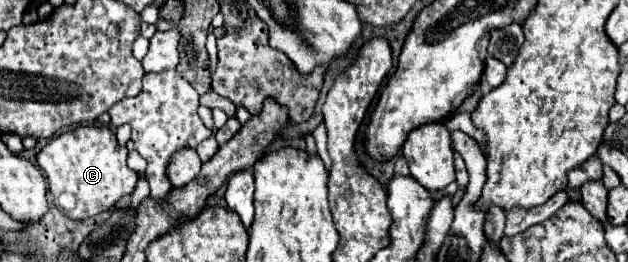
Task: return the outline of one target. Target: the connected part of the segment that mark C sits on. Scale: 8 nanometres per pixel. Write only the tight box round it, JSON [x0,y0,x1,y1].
[36,127,138,219]

